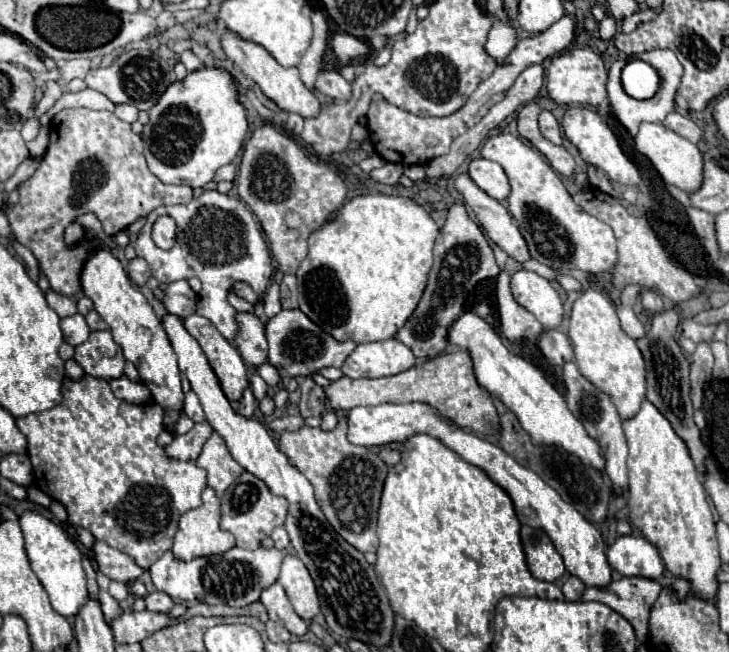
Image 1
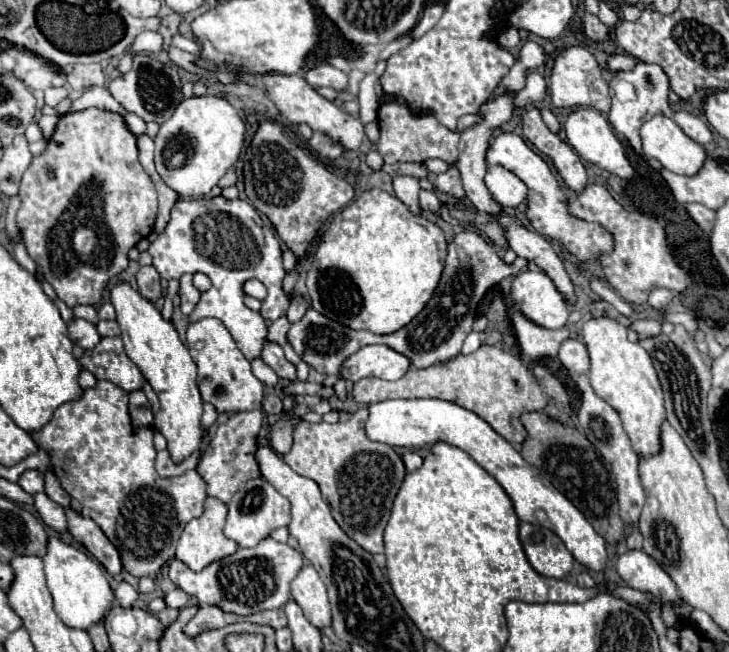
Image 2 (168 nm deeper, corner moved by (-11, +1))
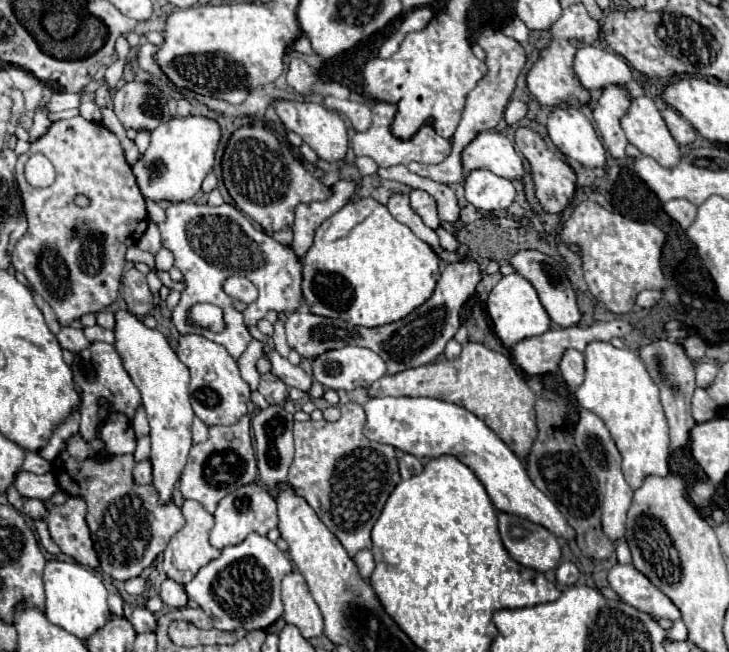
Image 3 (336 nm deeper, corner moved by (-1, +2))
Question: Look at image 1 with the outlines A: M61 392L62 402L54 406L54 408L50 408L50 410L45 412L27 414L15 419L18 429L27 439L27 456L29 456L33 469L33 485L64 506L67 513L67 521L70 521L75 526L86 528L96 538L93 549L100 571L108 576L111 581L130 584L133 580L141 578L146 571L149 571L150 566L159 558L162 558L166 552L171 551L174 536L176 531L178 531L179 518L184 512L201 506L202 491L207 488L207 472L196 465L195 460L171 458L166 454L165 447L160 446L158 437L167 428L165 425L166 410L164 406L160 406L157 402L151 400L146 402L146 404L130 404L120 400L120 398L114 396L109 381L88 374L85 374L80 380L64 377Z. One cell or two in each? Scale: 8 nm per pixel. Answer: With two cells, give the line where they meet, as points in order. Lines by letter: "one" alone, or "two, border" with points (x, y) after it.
A: two, border (96, 541), (104, 541), (111, 547), (124, 551), (143, 569), (147, 570)

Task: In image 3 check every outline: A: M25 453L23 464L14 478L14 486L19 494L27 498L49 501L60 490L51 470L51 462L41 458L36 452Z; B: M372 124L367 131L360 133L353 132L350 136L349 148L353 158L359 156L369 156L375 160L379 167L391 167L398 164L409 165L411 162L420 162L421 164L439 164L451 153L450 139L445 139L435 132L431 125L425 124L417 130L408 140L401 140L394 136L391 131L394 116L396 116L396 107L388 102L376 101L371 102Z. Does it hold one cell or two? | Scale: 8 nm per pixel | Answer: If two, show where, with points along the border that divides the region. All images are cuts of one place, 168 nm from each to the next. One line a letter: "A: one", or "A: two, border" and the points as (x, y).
A: two, border (51, 471), (39, 475), (31, 471), (21, 470), (17, 474)
B: one

